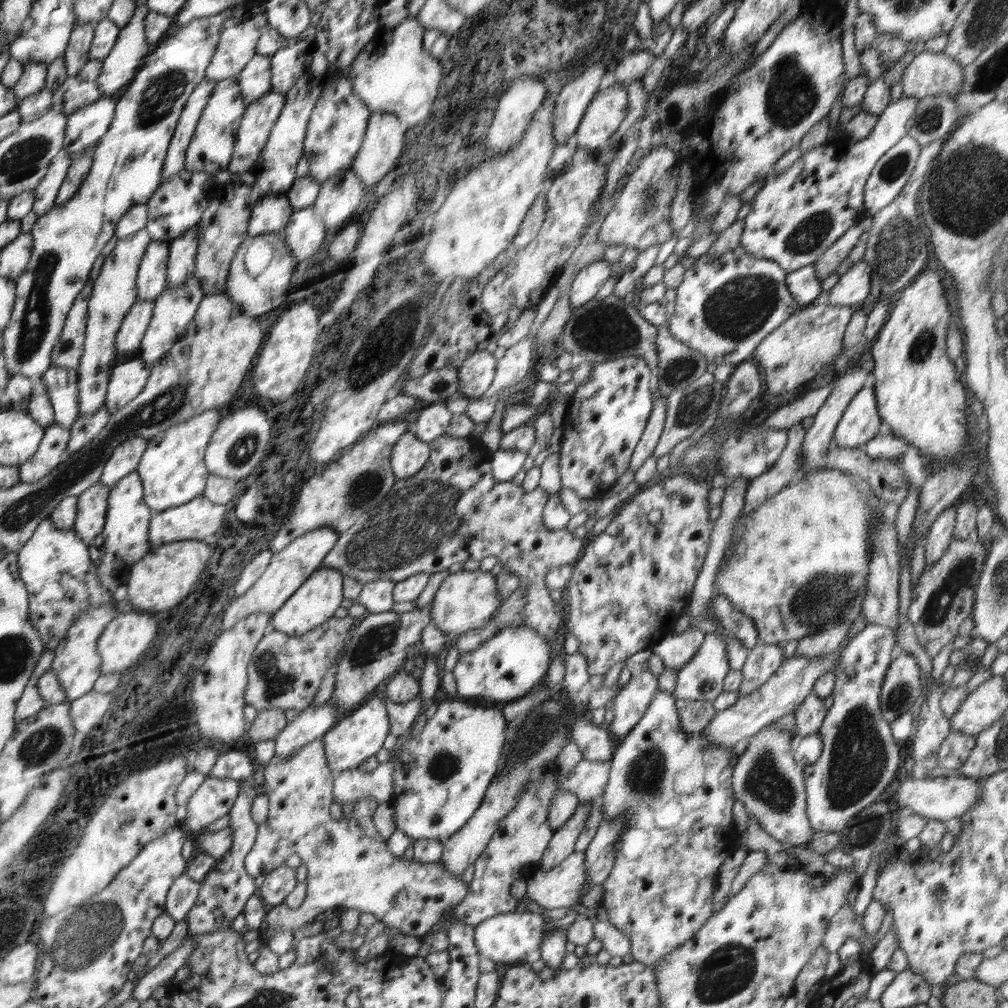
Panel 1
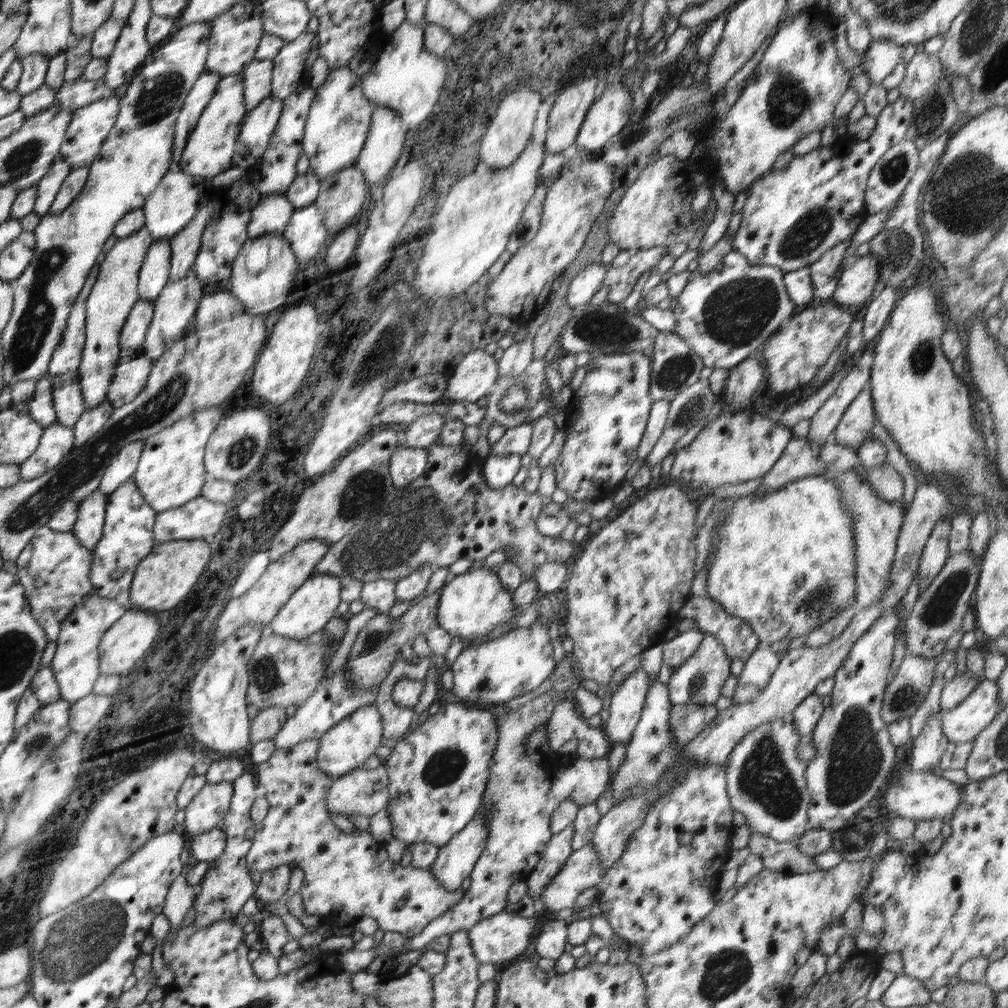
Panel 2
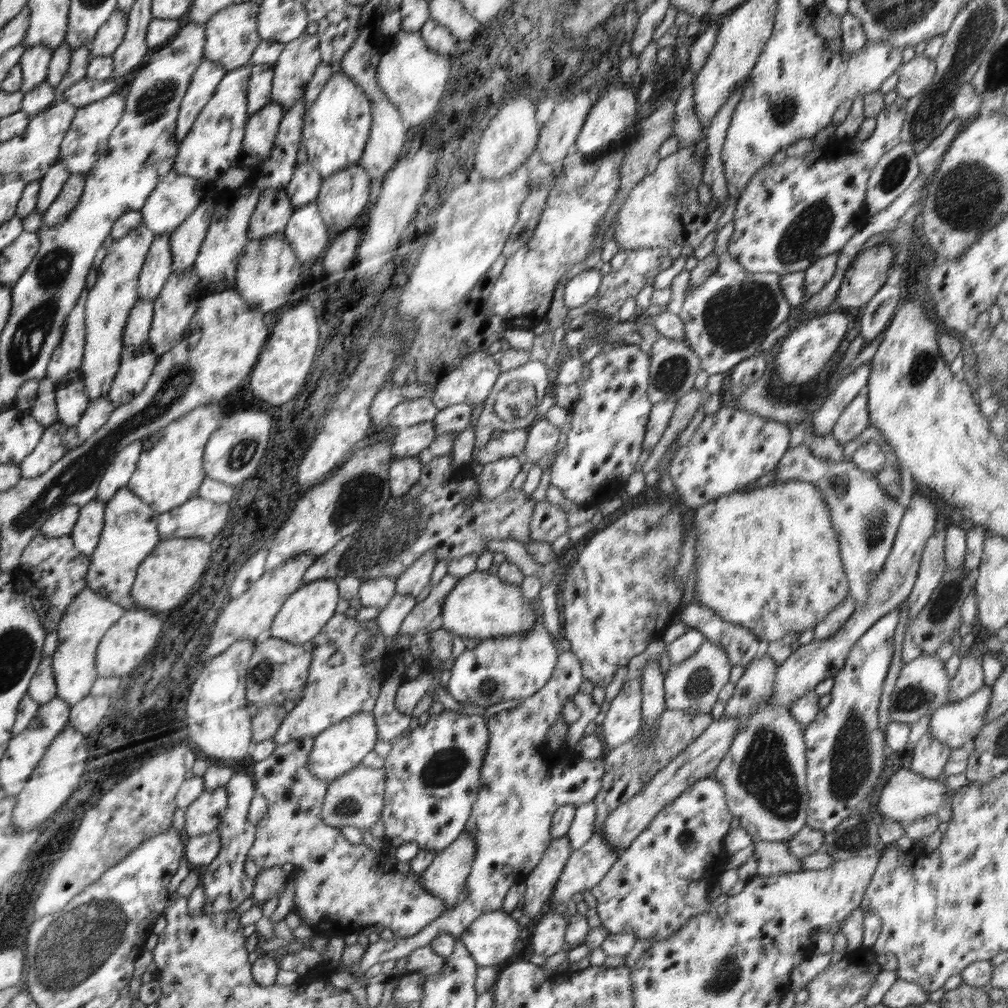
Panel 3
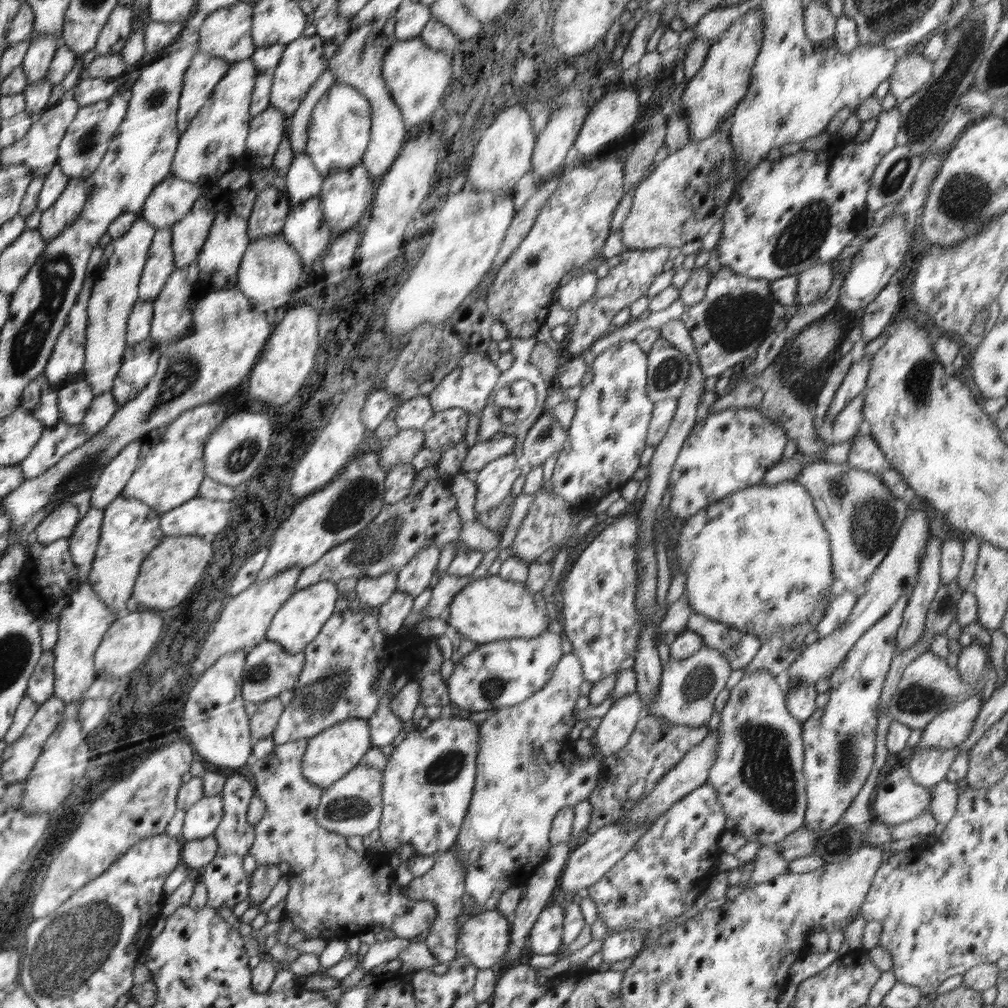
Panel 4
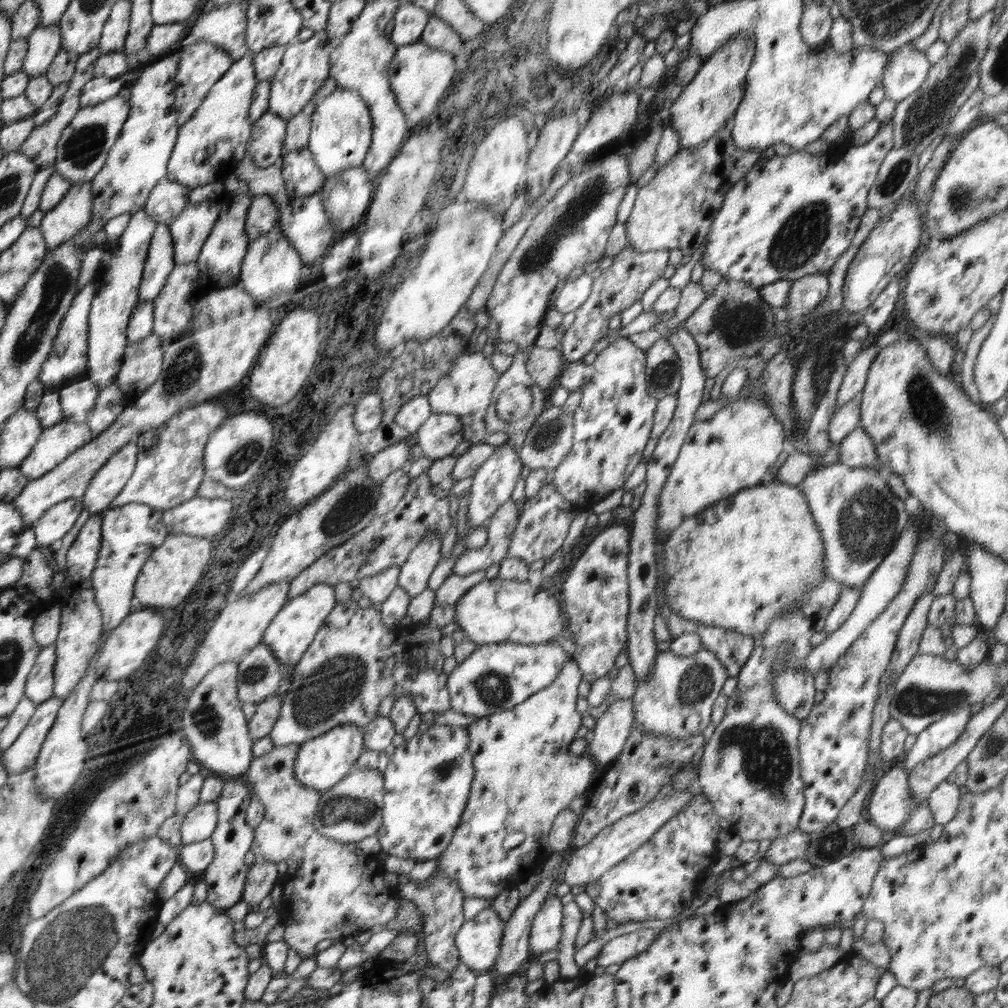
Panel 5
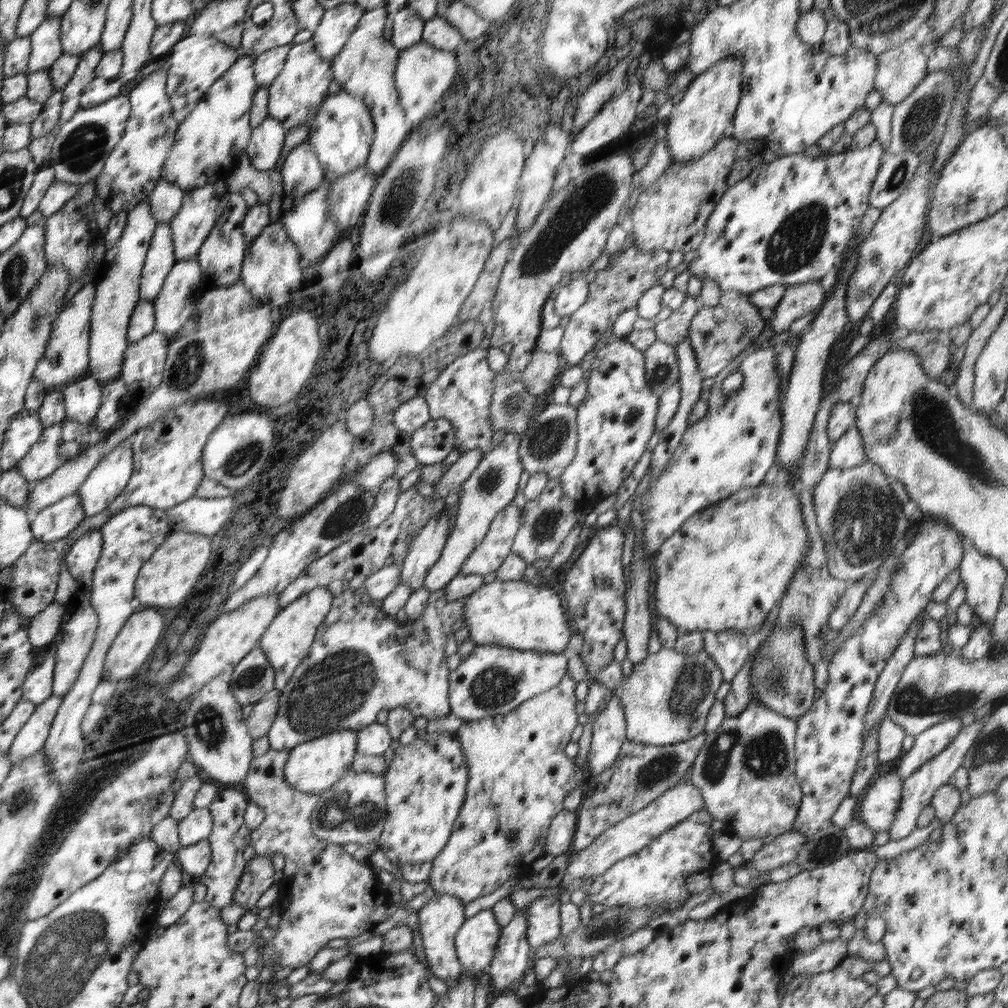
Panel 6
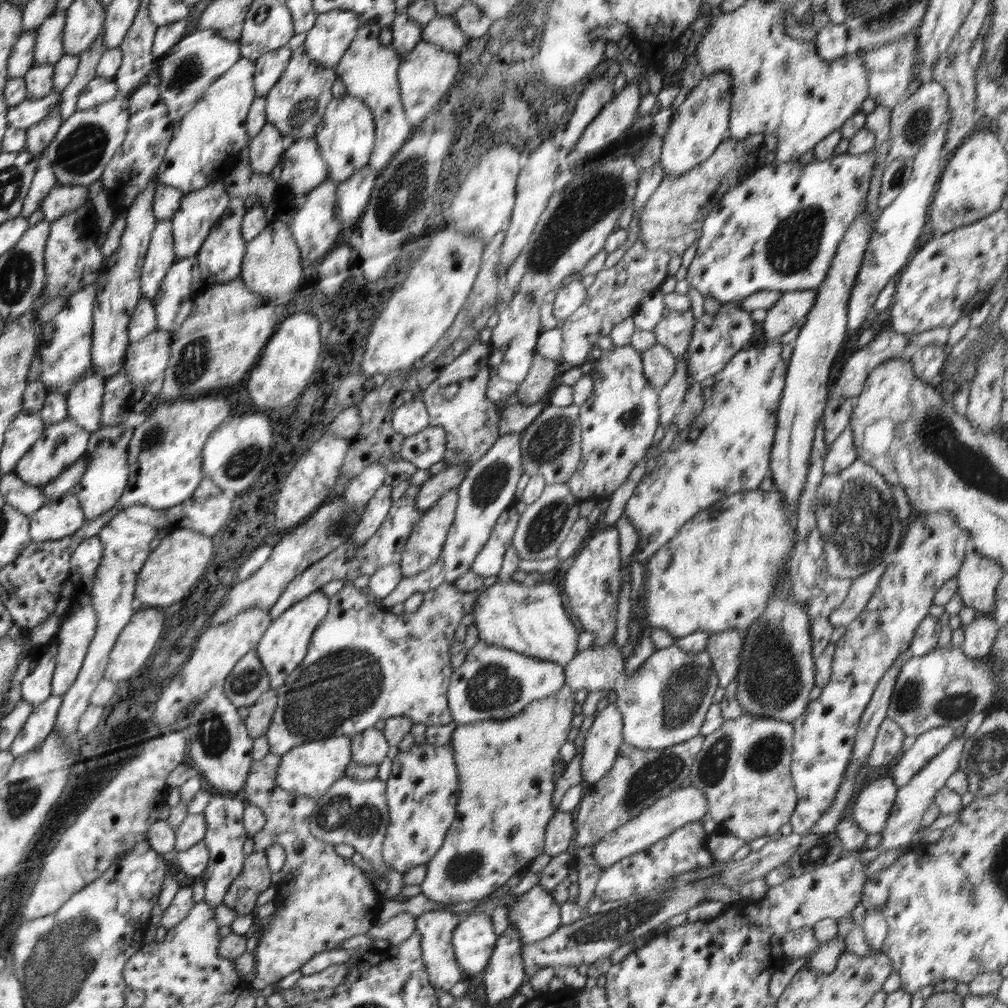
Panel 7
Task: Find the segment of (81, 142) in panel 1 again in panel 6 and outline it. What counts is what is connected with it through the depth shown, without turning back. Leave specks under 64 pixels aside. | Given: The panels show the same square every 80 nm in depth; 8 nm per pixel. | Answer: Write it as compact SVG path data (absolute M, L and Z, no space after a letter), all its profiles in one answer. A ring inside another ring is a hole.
M121 94L96 106L80 108L57 132L50 158L55 180L79 185L95 181L105 166L108 155L124 134L130 111L128 97Z

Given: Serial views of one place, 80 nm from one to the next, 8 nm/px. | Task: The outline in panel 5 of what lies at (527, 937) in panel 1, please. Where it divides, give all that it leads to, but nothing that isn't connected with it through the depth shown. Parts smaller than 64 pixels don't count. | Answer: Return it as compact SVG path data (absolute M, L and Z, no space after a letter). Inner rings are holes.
M490 907L473 920L464 921L455 936L461 963L476 972L492 970L500 952L504 928L505 923Z

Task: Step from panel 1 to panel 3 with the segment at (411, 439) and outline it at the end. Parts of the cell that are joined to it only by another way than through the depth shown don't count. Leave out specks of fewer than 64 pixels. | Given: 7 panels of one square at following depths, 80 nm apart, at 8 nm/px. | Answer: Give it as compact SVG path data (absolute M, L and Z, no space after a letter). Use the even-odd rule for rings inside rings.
M417 456L394 458L389 468L390 495L402 496L420 478L423 465Z

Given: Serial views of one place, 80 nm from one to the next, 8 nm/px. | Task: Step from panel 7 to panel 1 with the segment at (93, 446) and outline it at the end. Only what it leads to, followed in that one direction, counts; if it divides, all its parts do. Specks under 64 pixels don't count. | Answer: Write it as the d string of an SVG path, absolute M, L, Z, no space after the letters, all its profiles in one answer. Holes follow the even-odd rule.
M139 437L124 441L115 449L103 469L103 476L99 480L102 484L112 488L121 478L137 470L143 452L147 451L148 441Z

